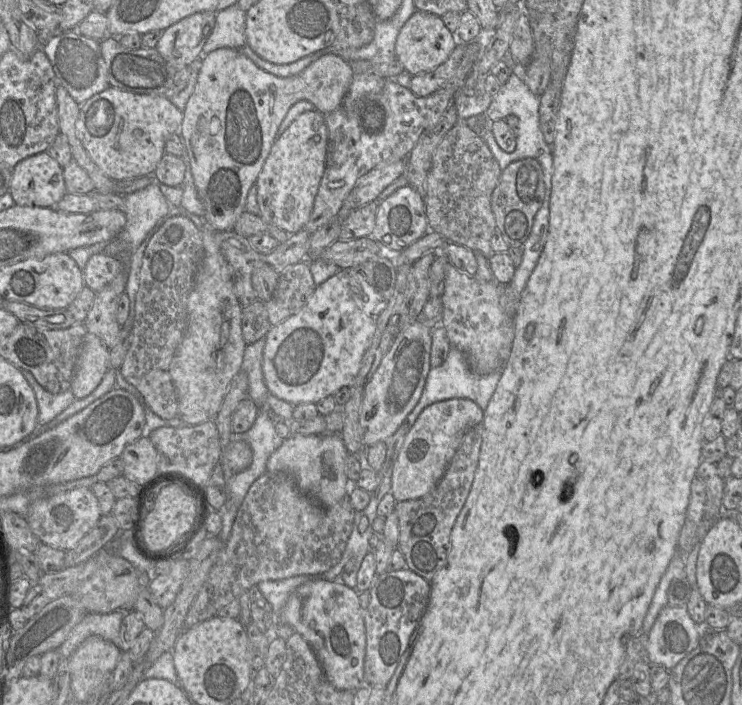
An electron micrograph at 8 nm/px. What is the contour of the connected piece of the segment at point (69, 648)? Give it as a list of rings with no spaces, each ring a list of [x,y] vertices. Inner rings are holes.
[[[118,611],[106,614],[86,613],[57,651],[62,658],[69,658],[78,646],[92,635],[111,641],[119,648],[120,626],[123,618],[123,614]]]

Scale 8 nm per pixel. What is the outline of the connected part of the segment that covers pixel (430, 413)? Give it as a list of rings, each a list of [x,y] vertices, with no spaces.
[[[451,398],[427,406],[405,436],[393,465],[391,493],[396,502],[418,499],[431,492],[444,475],[466,431],[484,419],[484,411],[467,398]]]

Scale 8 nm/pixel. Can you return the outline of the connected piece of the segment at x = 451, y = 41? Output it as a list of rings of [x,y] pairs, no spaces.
[[[416,10],[410,19],[401,28],[395,43],[395,57],[410,75],[417,75],[435,69],[445,62],[459,43],[436,14]]]

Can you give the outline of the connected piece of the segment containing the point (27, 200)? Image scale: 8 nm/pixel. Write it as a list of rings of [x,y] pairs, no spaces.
[[[47,152],[29,156],[12,168],[9,192],[17,205],[54,207],[67,193],[63,168]]]

